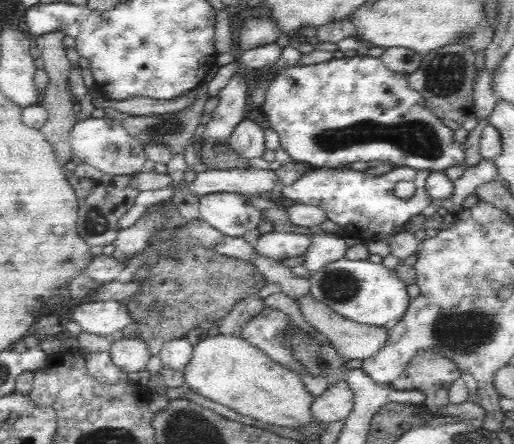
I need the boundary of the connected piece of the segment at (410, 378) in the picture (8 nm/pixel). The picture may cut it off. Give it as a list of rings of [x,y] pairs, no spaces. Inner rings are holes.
[[[422,350],[414,355],[391,386],[400,391],[423,391],[426,409],[433,415],[439,415],[441,409],[449,404],[450,385],[461,377],[460,372],[452,360],[434,350]]]

